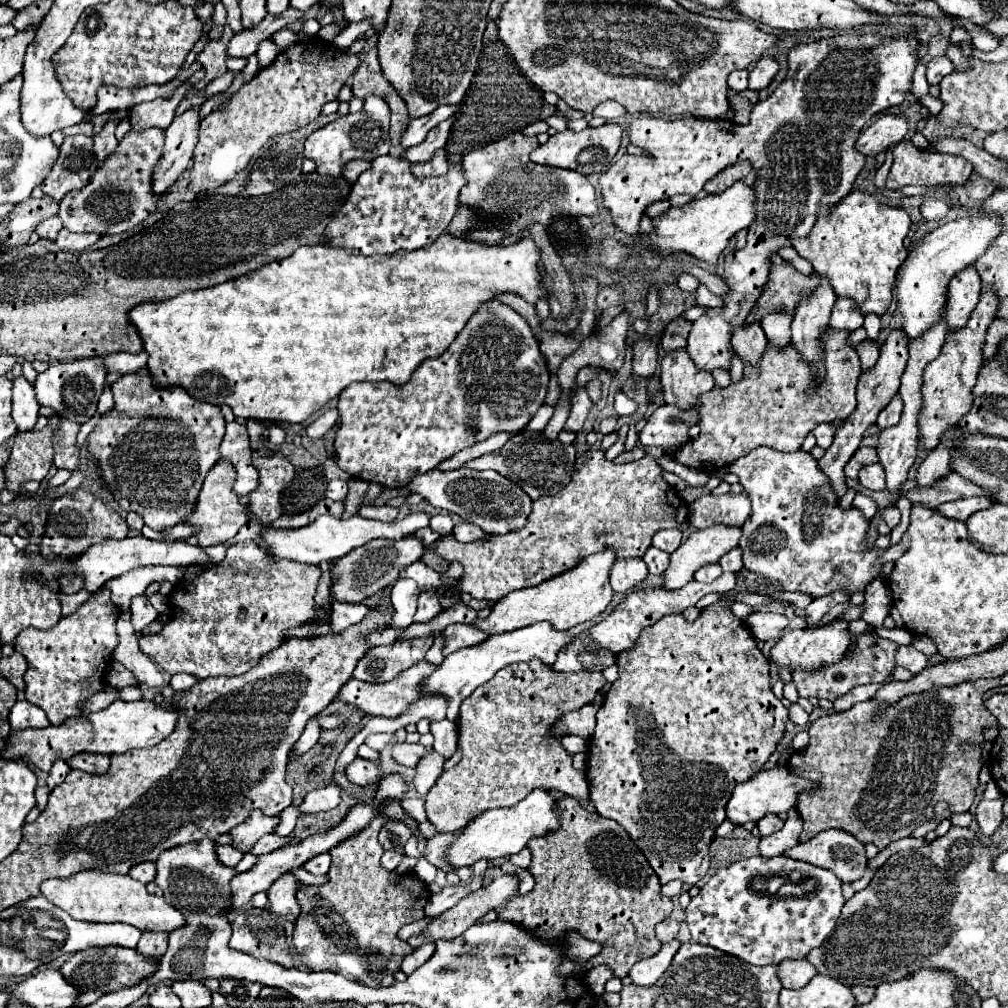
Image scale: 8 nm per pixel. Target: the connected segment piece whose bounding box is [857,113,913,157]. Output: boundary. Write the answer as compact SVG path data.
M881 115L873 125L861 131L857 149L867 157L875 157L879 151L897 145L907 135L911 125L913 121L905 115Z

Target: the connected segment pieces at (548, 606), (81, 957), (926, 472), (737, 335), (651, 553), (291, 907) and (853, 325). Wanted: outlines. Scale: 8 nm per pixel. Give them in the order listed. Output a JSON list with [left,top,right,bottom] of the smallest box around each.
[[475,549,617,635],[61,947,159,993],[917,443,951,487],[731,325,767,365],[643,547,671,575],[267,873,299,923],[829,297,863,331]]

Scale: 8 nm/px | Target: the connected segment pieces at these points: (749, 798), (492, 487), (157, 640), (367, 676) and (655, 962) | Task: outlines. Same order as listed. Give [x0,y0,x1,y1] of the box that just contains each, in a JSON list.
[[727,765,813,825],[407,467,533,535],[139,541,321,679],[355,635,433,683],[629,939,681,985]]

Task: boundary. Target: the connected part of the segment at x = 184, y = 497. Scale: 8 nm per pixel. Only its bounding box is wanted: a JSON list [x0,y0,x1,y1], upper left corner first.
[89,369,225,531]

